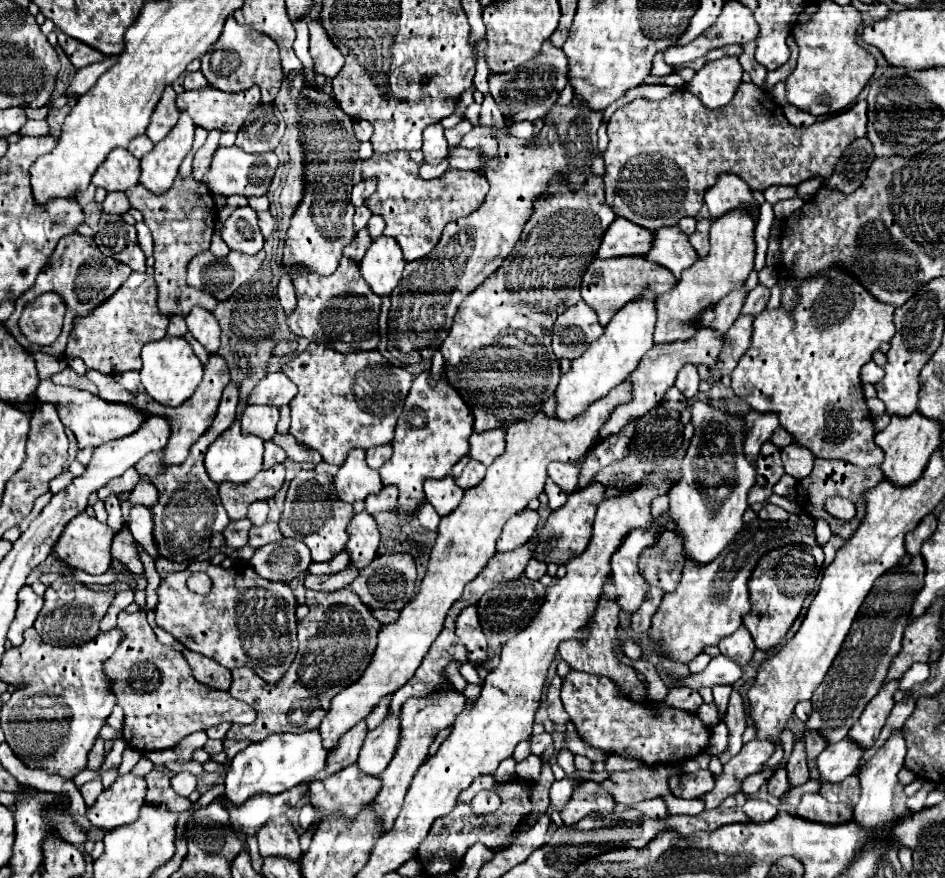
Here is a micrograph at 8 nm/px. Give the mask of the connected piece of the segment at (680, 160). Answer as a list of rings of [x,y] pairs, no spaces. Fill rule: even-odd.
[[[740,84],[732,102],[720,110],[704,108],[688,90],[678,90],[660,102],[638,98],[616,110],[612,114],[612,122],[608,122],[610,144],[604,152],[604,164],[608,170],[604,176],[606,202],[616,216],[642,228],[656,230],[662,226],[676,226],[684,216],[698,216],[704,204],[704,192],[716,184],[716,176],[720,176],[720,172],[732,172],[740,176],[750,190],[760,192],[774,184],[798,186],[814,176],[822,176],[826,180],[832,176],[832,168],[844,148],[852,140],[866,136],[866,120],[866,102],[860,100],[838,116],[818,120],[808,128],[796,128],[788,124],[782,108],[770,98],[770,94],[754,84]]]

